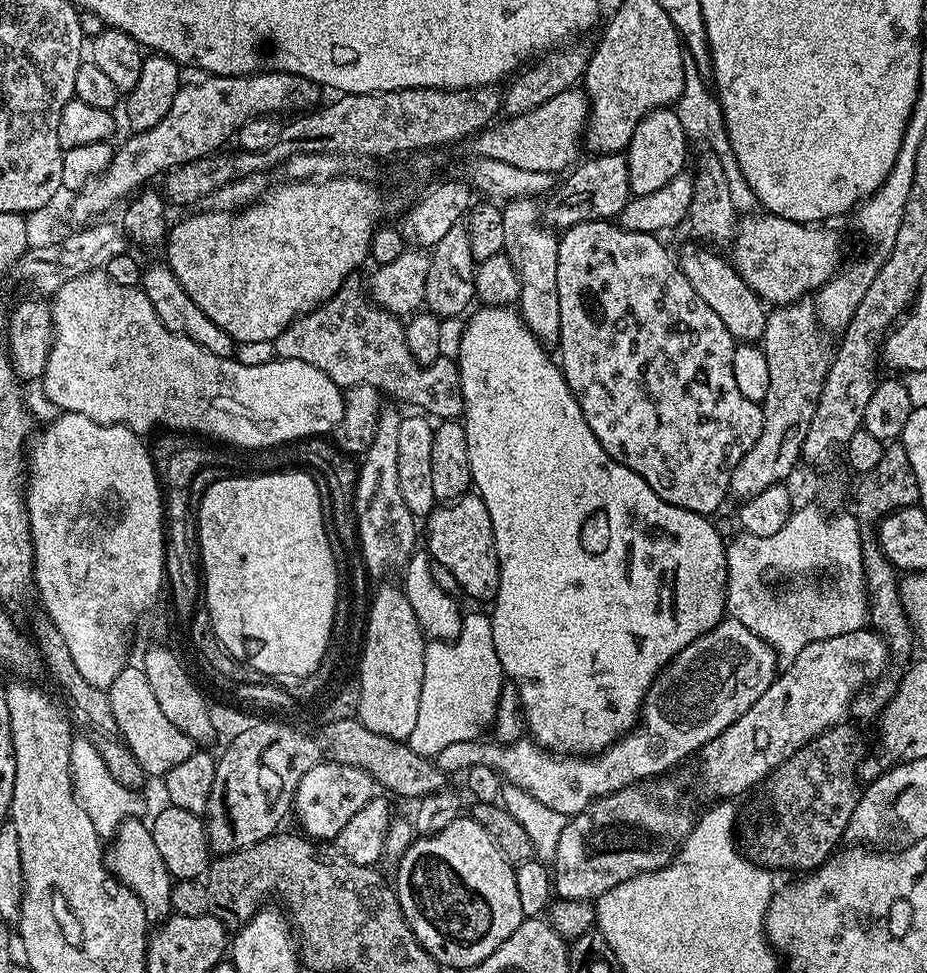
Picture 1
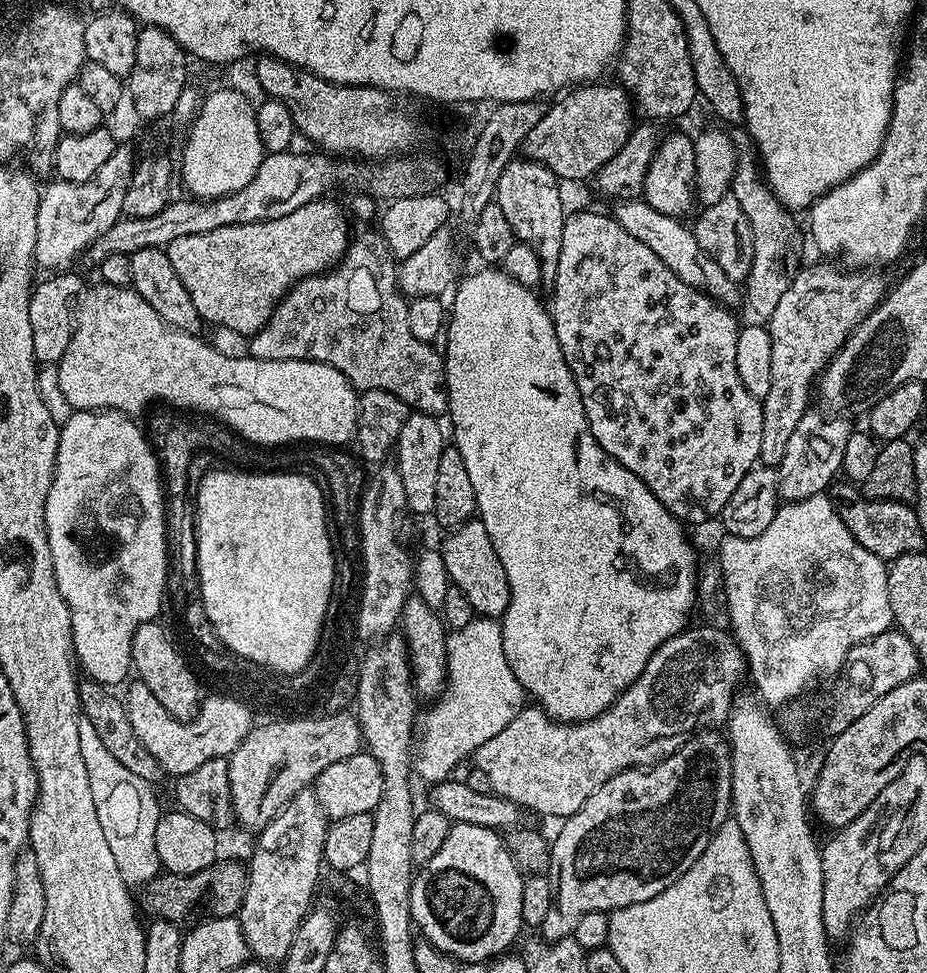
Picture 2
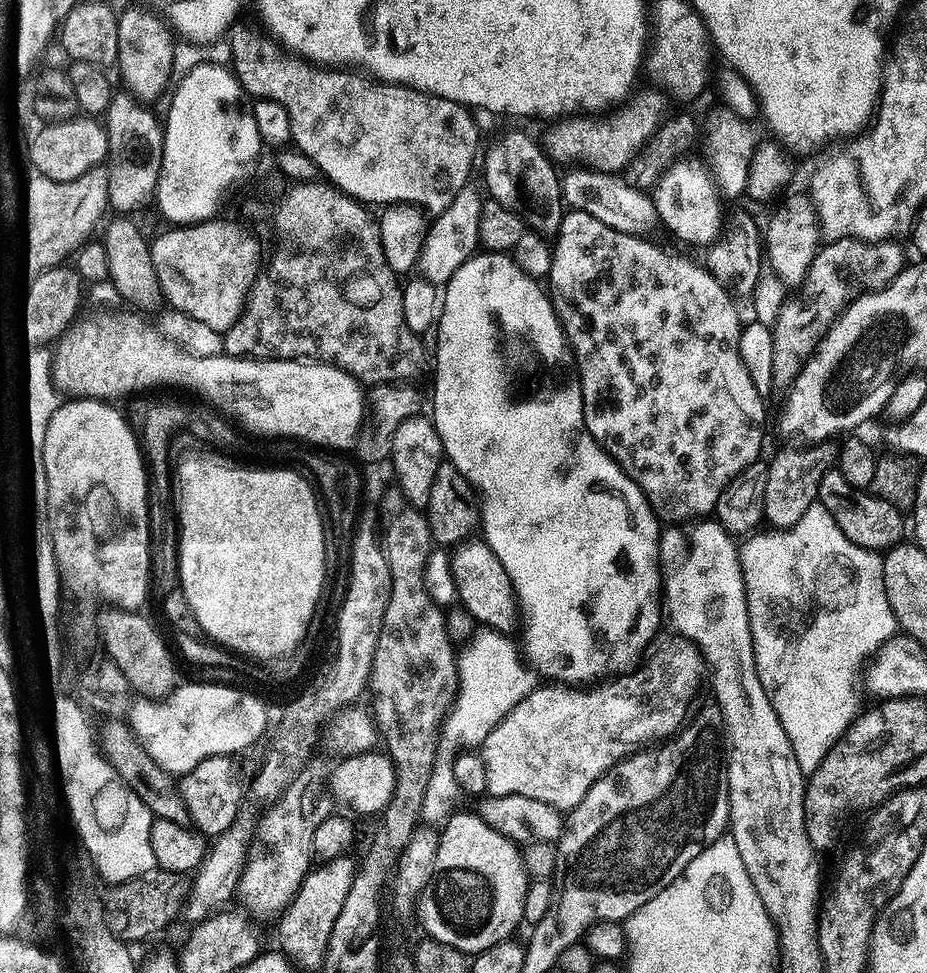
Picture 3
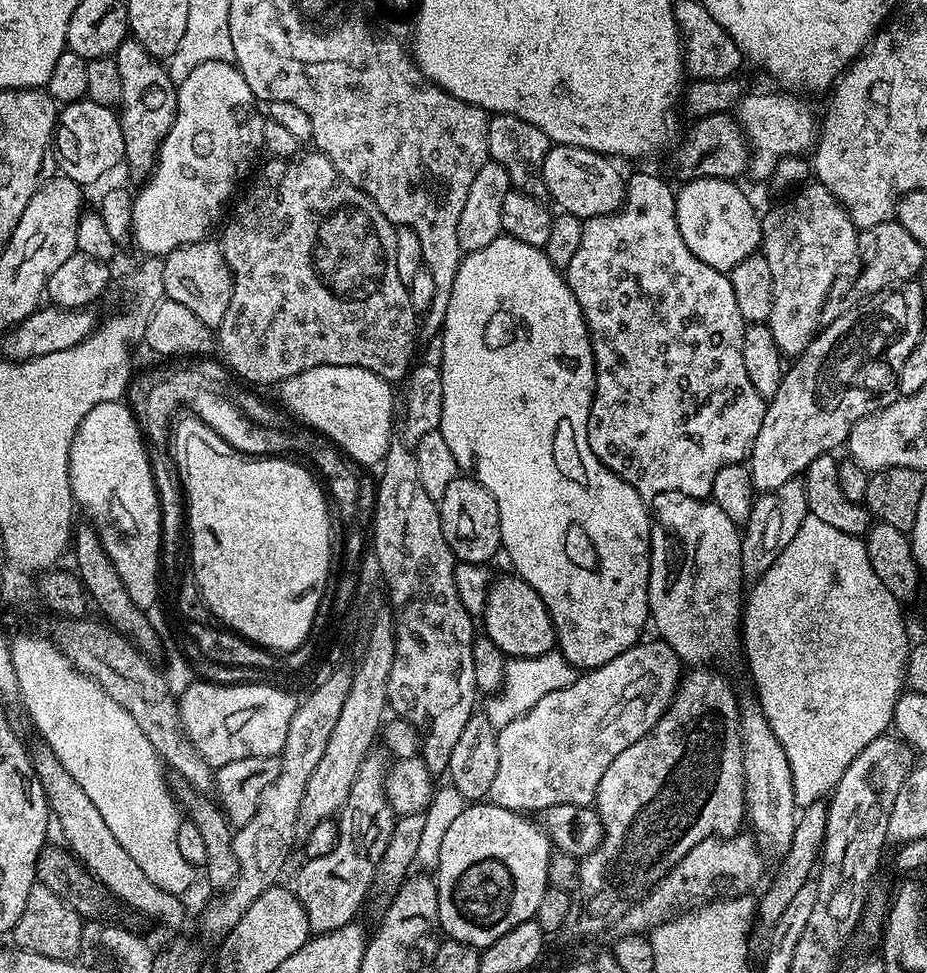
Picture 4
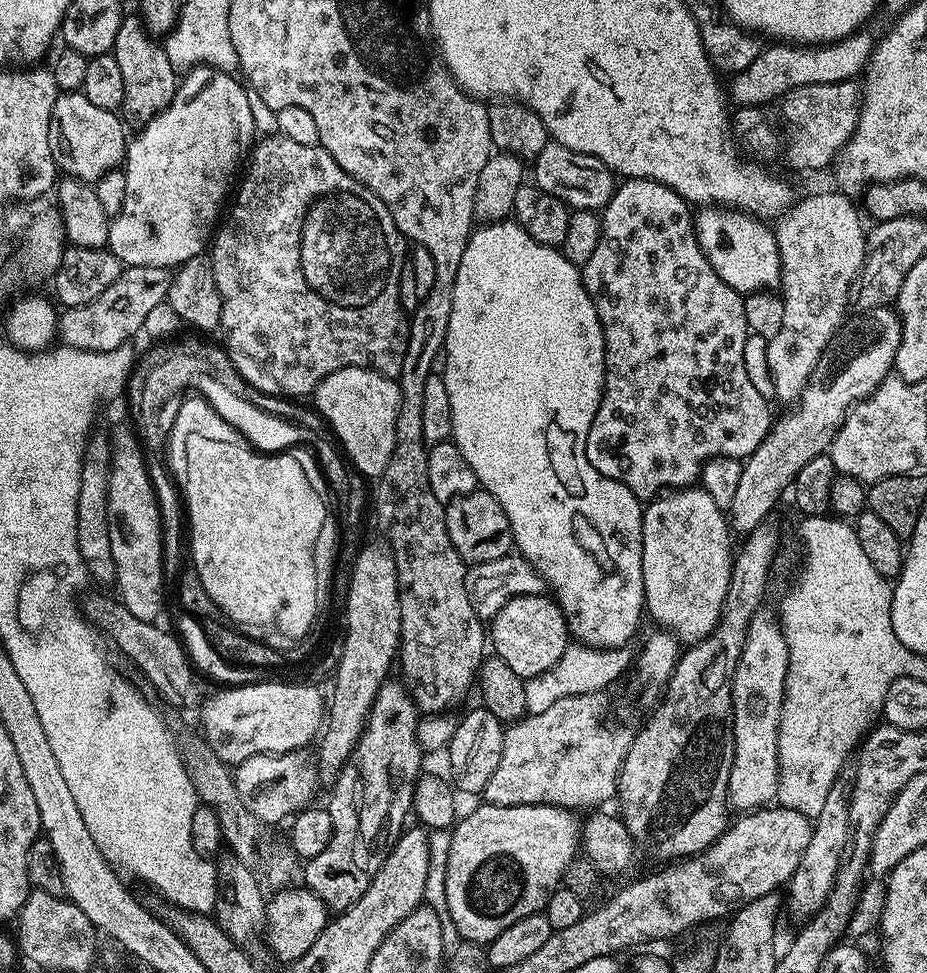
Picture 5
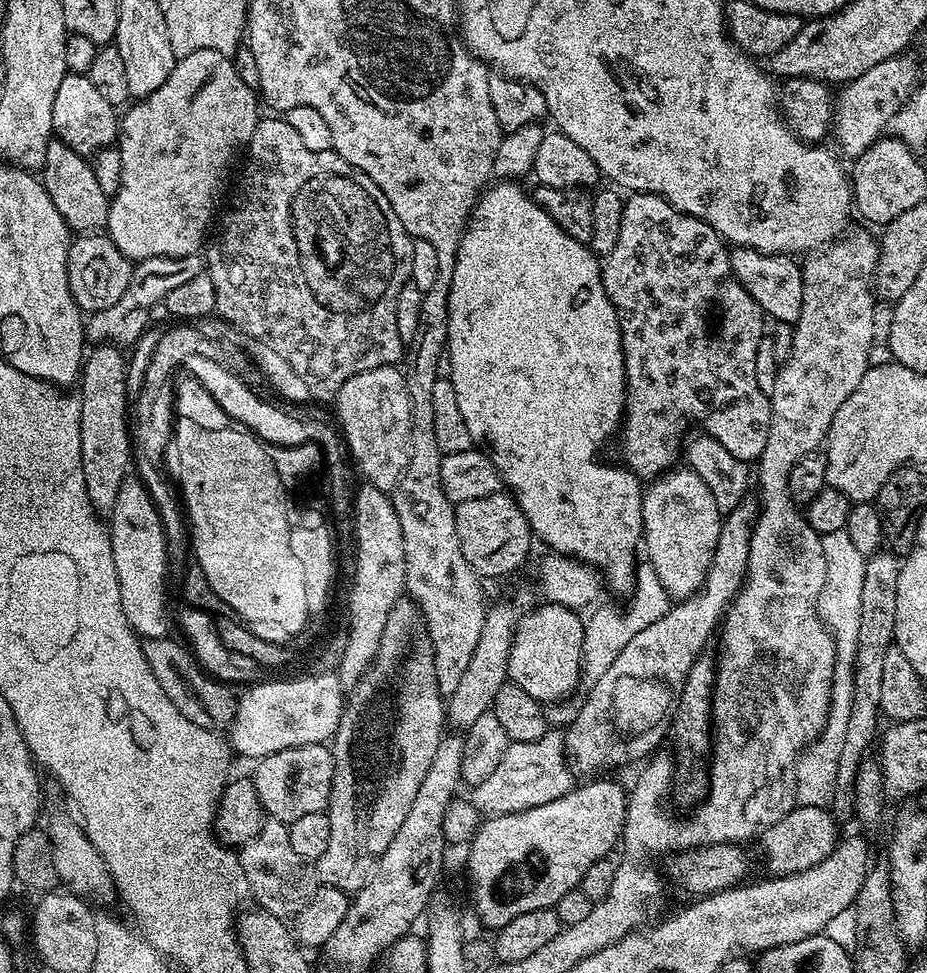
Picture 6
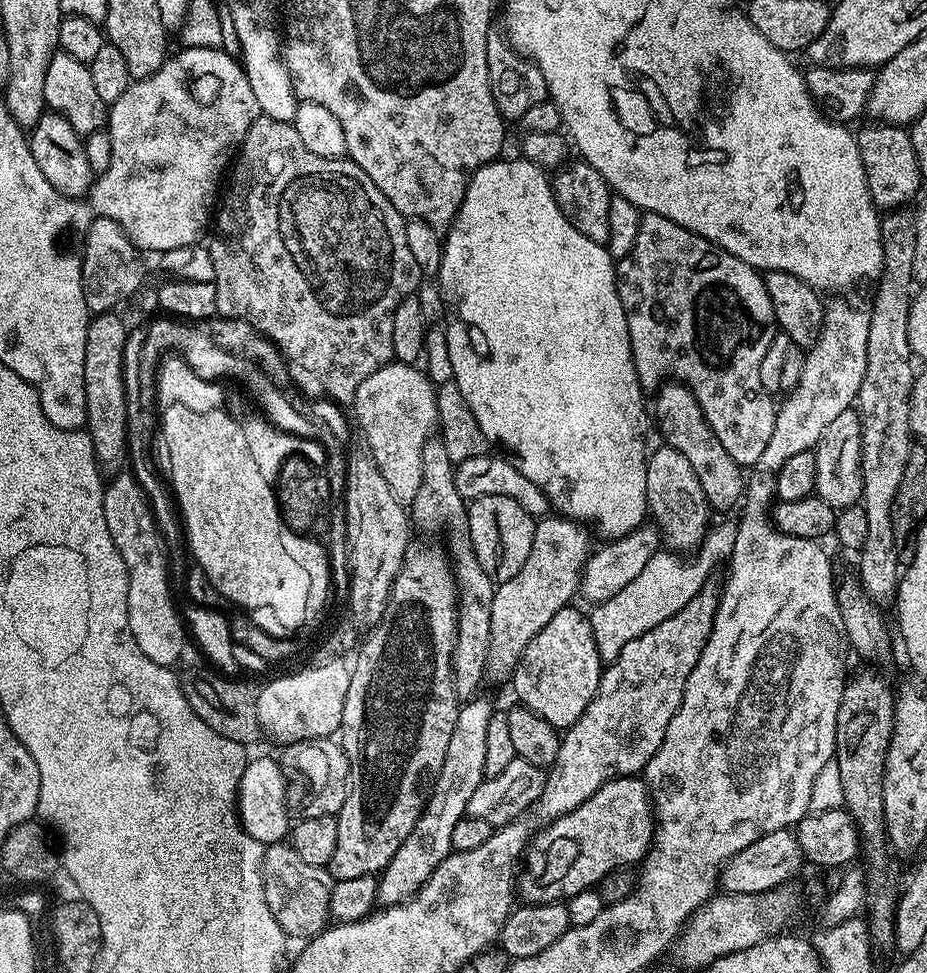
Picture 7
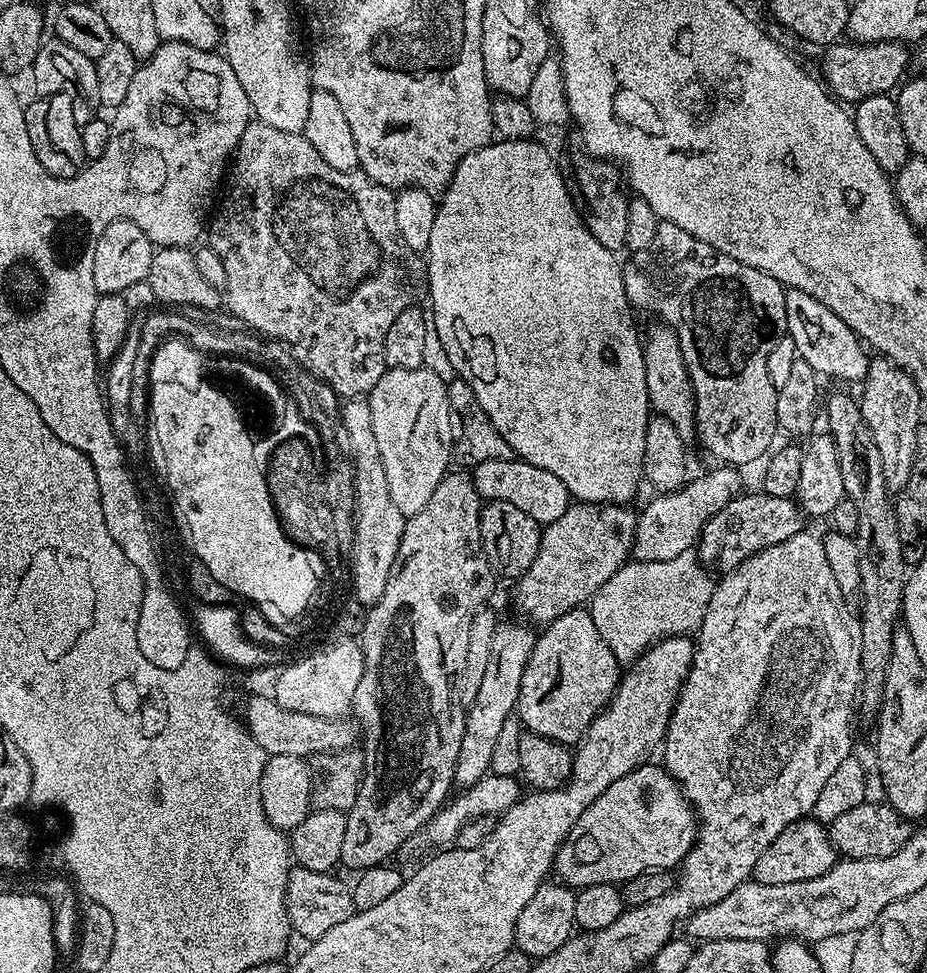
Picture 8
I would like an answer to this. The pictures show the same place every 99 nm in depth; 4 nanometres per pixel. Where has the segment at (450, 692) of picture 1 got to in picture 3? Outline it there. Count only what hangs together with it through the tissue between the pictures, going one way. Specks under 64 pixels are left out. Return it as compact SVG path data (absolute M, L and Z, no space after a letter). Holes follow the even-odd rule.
M481 627L479 631L476 632L475 636L459 651L458 654L458 667L460 670L460 689L456 692L456 701L452 704L452 710L448 713L448 719L444 721L443 729L440 733L440 749L436 752L436 761L434 762L434 770L432 771L432 777L430 778L432 782L432 788L429 788L426 786L426 793L428 793L428 796L436 796L436 788L444 788L444 784L452 784L452 778L454 776L454 770L452 769L452 763L456 761L457 755L461 750L476 750L483 745L484 739L486 738L486 734L490 734L490 730L494 730L494 726L498 726L498 722L502 722L502 718L506 718L506 714L510 714L510 710L514 710L514 706L518 706L518 702L522 702L522 698L526 698L526 694L530 694L533 690L533 688L537 687L538 684L538 676L535 671L529 665L526 663L525 657L522 655L521 649L518 647L516 649L516 644L514 641L512 641L513 637L511 635L505 634L503 632L493 632L490 628Z

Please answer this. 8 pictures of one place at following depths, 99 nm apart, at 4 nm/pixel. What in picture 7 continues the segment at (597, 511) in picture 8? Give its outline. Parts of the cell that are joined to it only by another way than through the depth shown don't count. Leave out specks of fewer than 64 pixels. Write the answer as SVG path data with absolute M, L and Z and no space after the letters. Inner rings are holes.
M559 514L537 519L534 542L525 564L514 578L495 585L494 602L490 602L490 646L484 666L489 681L511 681L526 646L530 646L538 630L542 630L558 610L573 603L572 595L577 595L581 572L594 548L593 533L584 528L587 527L583 523Z

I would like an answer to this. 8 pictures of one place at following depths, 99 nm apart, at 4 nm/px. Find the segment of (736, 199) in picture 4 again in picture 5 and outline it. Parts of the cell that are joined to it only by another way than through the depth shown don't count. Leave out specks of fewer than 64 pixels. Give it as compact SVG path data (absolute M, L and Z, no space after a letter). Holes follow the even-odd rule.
M704 206L695 213L694 223L696 237L710 262L714 266L714 274L726 282L735 292L741 294L760 293L779 285L780 282L780 255L776 242L775 231L765 221L749 216L747 212L738 212L734 208L723 206Z

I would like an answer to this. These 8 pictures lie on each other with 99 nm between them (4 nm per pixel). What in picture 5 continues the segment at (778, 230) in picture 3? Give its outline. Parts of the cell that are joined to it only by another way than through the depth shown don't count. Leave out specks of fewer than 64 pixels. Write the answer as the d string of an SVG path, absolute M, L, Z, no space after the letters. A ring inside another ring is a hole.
M835 191L797 199L774 224L780 255L778 288L785 309L782 328L768 341L766 362L770 362L770 378L774 378L775 399L788 405L799 400L822 354L845 323L848 291L855 280L857 283L869 249L857 201L855 204L851 195Z

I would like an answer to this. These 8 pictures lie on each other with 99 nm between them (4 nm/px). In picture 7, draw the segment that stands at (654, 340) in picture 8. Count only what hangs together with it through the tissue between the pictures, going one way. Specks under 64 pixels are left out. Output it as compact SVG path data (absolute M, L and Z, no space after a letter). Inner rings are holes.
M665 382L660 385L656 396L656 412L654 408L654 424L660 427L665 436L667 447L678 450L690 462L694 474L698 474L698 482L702 482L702 494L706 494L709 509L716 508L720 514L728 514L732 507L741 503L746 487L746 472L730 454L726 454L726 446L718 442L714 430L710 430L710 422L706 422L706 414L702 414L702 406L698 406L698 398L685 384Z

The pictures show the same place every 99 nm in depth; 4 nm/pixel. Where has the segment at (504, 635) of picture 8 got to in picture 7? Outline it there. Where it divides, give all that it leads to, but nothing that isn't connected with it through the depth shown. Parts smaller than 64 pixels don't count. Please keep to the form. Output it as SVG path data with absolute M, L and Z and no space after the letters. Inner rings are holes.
M473 698L461 703L458 722L454 722L454 734L450 734L450 746L446 746L442 770L438 770L438 778L434 782L426 806L414 830L406 834L406 842L398 846L398 854L390 858L390 862L376 881L376 898L381 905L400 904L403 900L411 898L454 850L454 826L458 826L458 822L464 819L470 797L486 778L486 730L490 726L494 705L488 700L480 699Z

